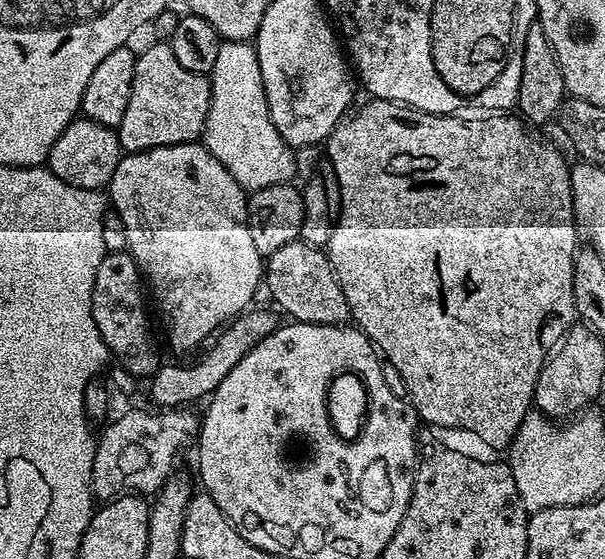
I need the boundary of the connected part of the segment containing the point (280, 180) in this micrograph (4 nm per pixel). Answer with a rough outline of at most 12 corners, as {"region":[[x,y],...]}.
{"region":[[223,40],[200,143],[247,193],[293,181],[258,50]]}

